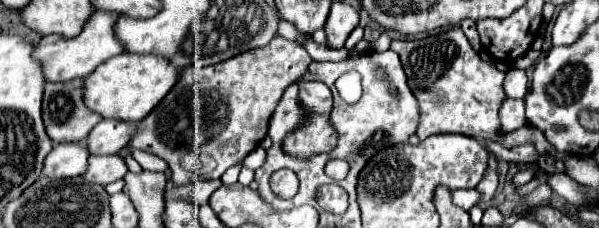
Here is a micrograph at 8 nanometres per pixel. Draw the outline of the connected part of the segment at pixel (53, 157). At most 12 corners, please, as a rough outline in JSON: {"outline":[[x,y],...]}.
{"outline":[[84,142],[56,144],[44,160],[50,178],[82,176],[90,152]]}

